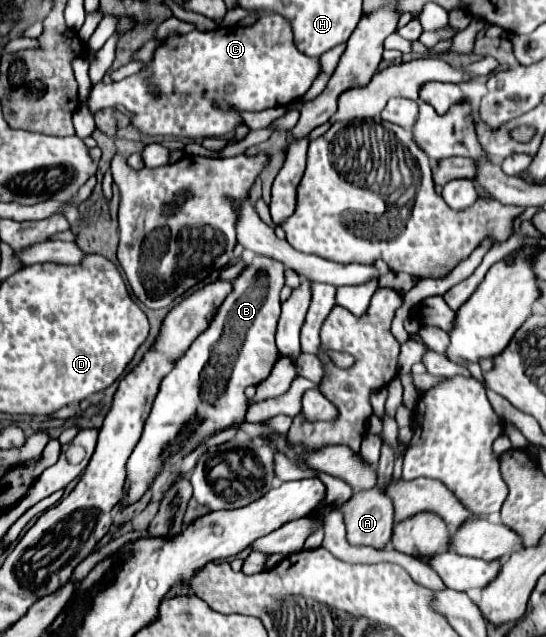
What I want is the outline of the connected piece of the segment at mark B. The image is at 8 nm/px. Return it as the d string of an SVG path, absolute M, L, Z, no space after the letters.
M255 256L241 270L241 274L231 282L233 290L217 308L209 328L195 338L195 342L189 346L185 356L177 360L175 368L161 380L159 394L153 402L153 410L143 428L143 436L127 462L127 484L131 486L131 490L129 490L129 496L123 498L123 502L131 504L139 500L143 492L149 488L149 484L161 472L165 460L183 458L185 454L193 452L205 438L213 436L217 430L227 428L233 422L243 422L247 412L247 396L243 394L243 390L251 384L261 384L269 376L277 360L275 328L281 314L279 292L283 288L283 270L285 266L275 258Z

